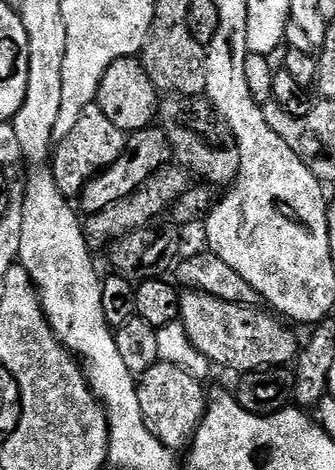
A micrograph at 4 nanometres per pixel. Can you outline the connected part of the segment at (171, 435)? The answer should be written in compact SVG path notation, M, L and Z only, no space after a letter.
M163 362L150 366L150 370L146 370L146 374L139 377L138 406L142 406L142 418L146 422L146 430L150 430L150 434L154 434L154 438L158 438L158 442L162 442L162 446L173 450L184 450L189 447L192 437L200 429L200 423L206 411L204 387L205 385L201 381L186 374L186 370Z

